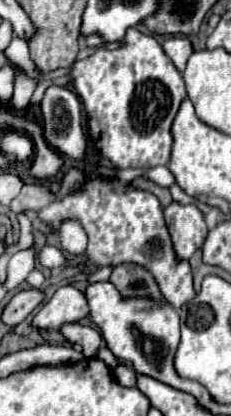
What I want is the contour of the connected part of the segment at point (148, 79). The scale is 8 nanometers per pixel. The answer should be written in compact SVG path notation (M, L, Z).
M129 29L123 47L117 51L103 49L103 41L99 37L83 37L83 41L91 47L97 47L97 51L77 61L73 67L73 87L77 95L83 101L87 123L89 123L89 135L99 151L99 155L107 157L115 167L127 169L127 167L157 167L167 165L171 155L171 121L181 105L181 101L187 97L185 81L181 79L181 73L175 69L171 59L165 55L163 47L157 43L155 37L143 35L137 29Z

